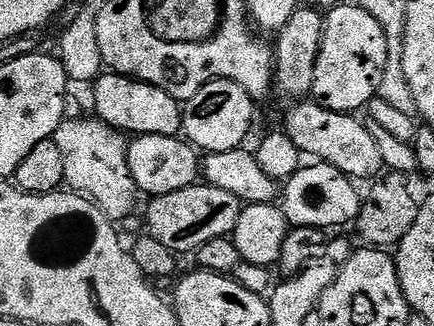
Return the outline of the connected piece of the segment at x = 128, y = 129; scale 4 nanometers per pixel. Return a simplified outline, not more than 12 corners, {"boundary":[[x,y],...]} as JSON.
{"boundary":[[136,78],[93,83],[101,121],[127,136],[175,136],[182,106]]}

